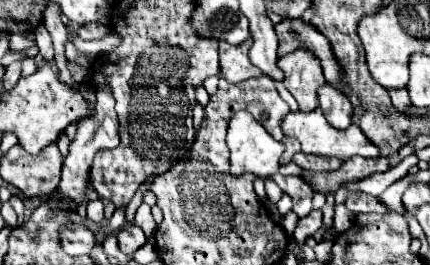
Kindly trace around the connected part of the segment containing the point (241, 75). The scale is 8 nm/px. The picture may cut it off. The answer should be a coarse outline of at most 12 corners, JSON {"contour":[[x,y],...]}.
{"contour":[[249,39],[219,43],[219,65],[229,83],[263,75],[249,61]]}

